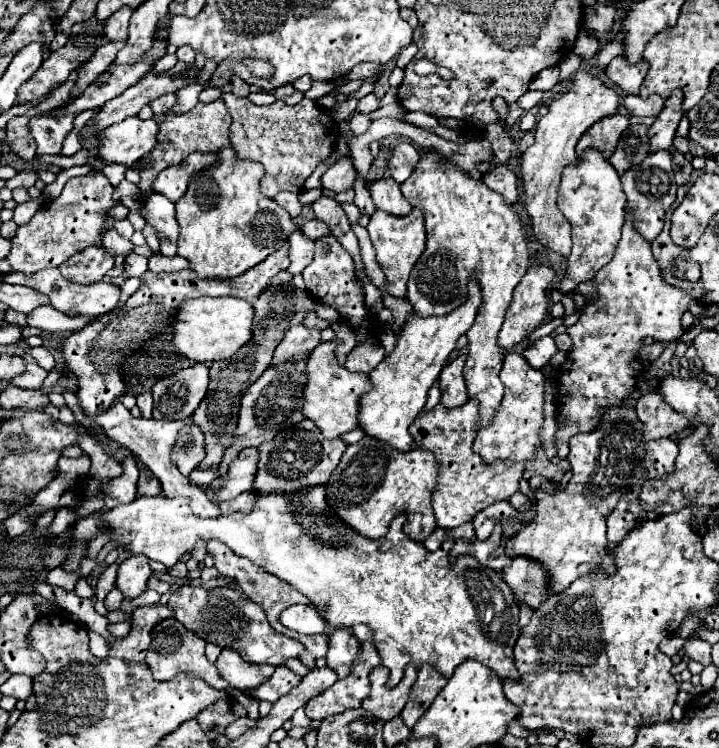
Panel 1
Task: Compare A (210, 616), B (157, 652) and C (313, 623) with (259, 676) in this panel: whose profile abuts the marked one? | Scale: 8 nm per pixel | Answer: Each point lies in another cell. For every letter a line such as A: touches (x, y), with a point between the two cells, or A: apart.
A: touches (245, 659)
B: touches (229, 683)
C: apart

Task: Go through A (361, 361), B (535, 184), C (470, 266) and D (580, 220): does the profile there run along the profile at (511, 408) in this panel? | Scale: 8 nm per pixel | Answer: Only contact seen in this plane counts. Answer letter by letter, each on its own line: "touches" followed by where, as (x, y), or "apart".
A: apart
B: apart
C: touches (502, 393)
D: apart

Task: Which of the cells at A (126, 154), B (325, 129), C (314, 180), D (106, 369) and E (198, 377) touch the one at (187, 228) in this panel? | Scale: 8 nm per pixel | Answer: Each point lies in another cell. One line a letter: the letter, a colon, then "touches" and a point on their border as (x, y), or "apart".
A: apart
B: touches (260, 166)
C: apart
D: touches (238, 275)
E: apart

